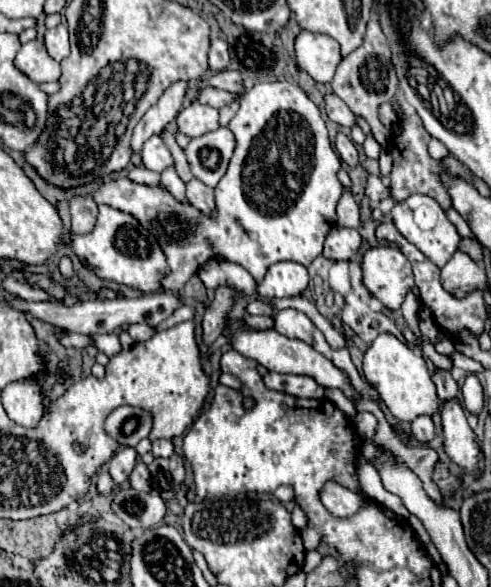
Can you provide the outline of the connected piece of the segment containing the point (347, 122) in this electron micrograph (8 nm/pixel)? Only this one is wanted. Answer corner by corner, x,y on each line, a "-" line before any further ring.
325,94
325,112
327,116
341,124
341,126
347,126
351,128
355,124
355,114
349,110
349,106
335,94

